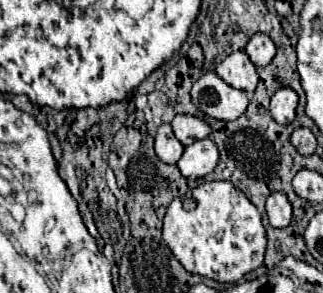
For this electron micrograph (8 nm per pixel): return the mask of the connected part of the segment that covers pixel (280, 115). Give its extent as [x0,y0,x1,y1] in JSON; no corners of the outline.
[269,88,297,124]

